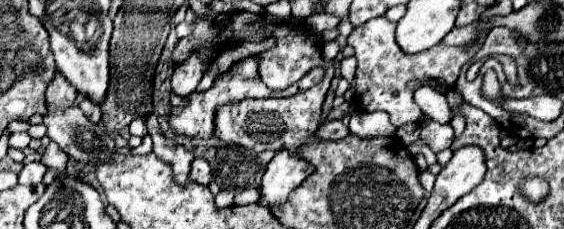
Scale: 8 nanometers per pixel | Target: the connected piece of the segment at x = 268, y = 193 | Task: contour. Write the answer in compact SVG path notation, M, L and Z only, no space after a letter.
M278 151L262 177L260 203L266 207L284 203L288 199L288 193L294 191L312 173L312 169L314 167L300 155L290 151Z

